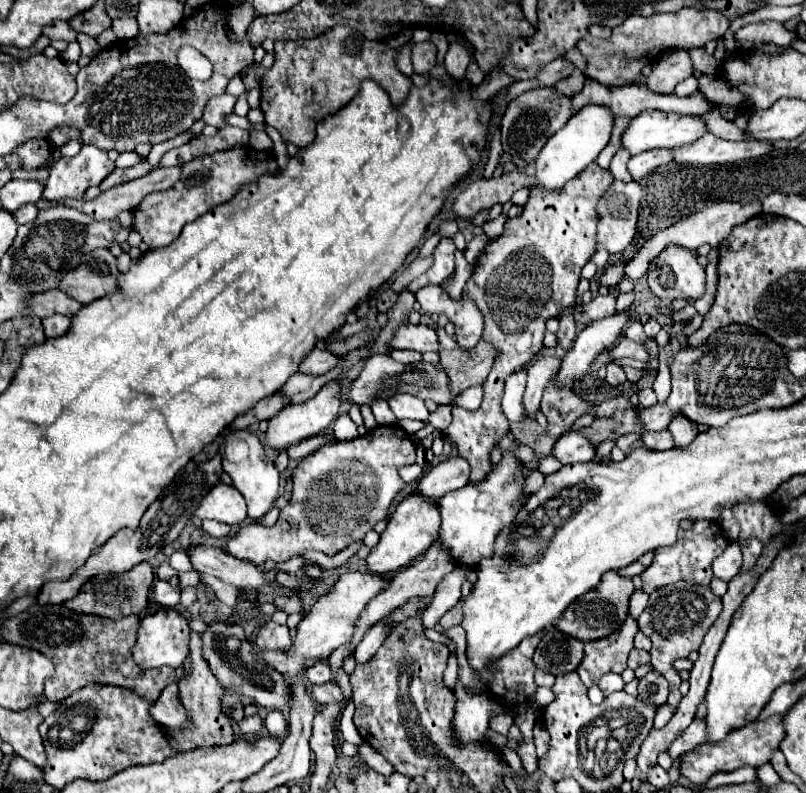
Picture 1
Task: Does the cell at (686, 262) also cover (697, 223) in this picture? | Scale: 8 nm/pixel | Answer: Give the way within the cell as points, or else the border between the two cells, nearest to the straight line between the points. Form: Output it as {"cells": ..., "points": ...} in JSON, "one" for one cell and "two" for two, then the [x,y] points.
{"cells":"two","points":[[646,274],[650,262],[668,244],[679,244],[696,252]]}

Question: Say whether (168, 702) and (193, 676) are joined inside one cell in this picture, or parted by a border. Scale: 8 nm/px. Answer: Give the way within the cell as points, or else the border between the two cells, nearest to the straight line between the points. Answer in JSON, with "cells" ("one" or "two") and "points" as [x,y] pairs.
{"cells":"two","points":[[166,730],[184,729],[188,731],[193,728],[192,717],[188,714],[182,702],[180,702],[178,683]]}

